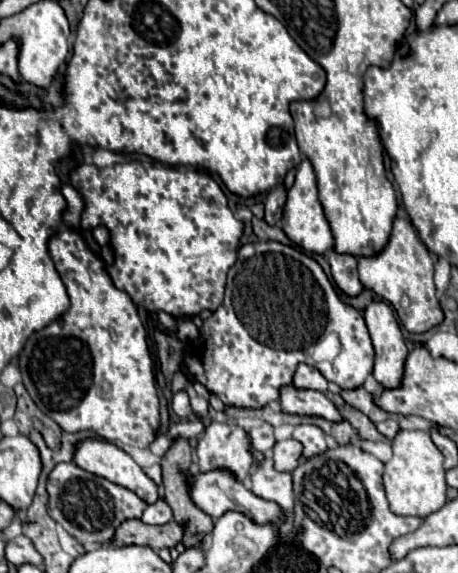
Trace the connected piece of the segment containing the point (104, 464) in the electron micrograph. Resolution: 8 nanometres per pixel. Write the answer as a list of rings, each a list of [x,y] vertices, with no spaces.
[[[86,438],[76,444],[74,462],[86,472],[98,474],[114,484],[136,492],[148,504],[158,498],[158,486],[146,472],[116,444],[100,438]]]

